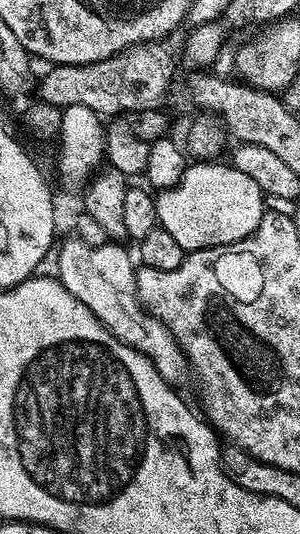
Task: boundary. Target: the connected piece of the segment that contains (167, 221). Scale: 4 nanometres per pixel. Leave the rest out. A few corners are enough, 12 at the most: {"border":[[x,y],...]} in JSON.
{"border":[[191,163],[155,197],[184,251],[239,233],[230,164]]}

